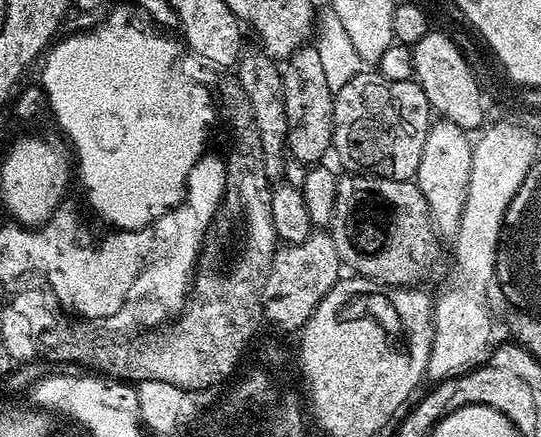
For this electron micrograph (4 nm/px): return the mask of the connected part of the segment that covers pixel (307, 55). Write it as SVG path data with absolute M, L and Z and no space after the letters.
M315 46L299 48L293 56L287 57L282 68L284 78L284 101L286 102L286 122L288 123L288 151L291 159L301 160L304 166L316 166L332 148L334 134L334 102L330 82L326 82L326 73L322 67L322 58Z

